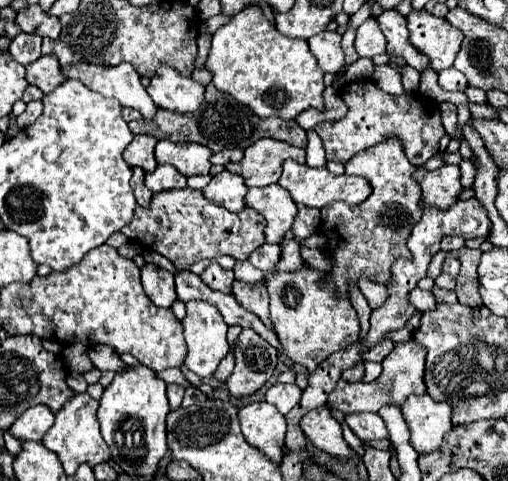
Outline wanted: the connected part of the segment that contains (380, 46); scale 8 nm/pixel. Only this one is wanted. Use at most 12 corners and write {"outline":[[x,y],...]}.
{"outline":[[371,16],[357,28],[359,56],[385,54],[387,38]]}

